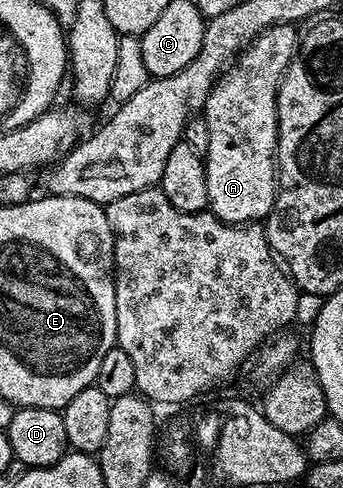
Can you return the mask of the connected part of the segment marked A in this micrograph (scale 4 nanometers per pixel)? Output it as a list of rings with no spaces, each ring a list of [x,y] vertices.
[[[295,25],[272,26],[263,30],[248,47],[240,51],[236,61],[221,73],[210,92],[202,117],[210,130],[210,144],[204,158],[208,210],[224,222],[256,224],[267,219],[276,199],[278,171],[276,168],[276,140],[280,137],[276,97],[286,68],[296,55],[298,30]]]

